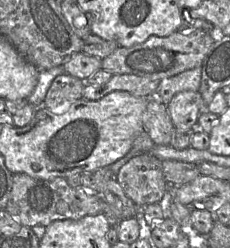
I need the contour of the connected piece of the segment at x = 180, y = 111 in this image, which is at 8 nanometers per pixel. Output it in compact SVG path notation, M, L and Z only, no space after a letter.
M182 91L173 96L167 109L175 128L197 130L197 121L204 111L204 104L198 91Z

